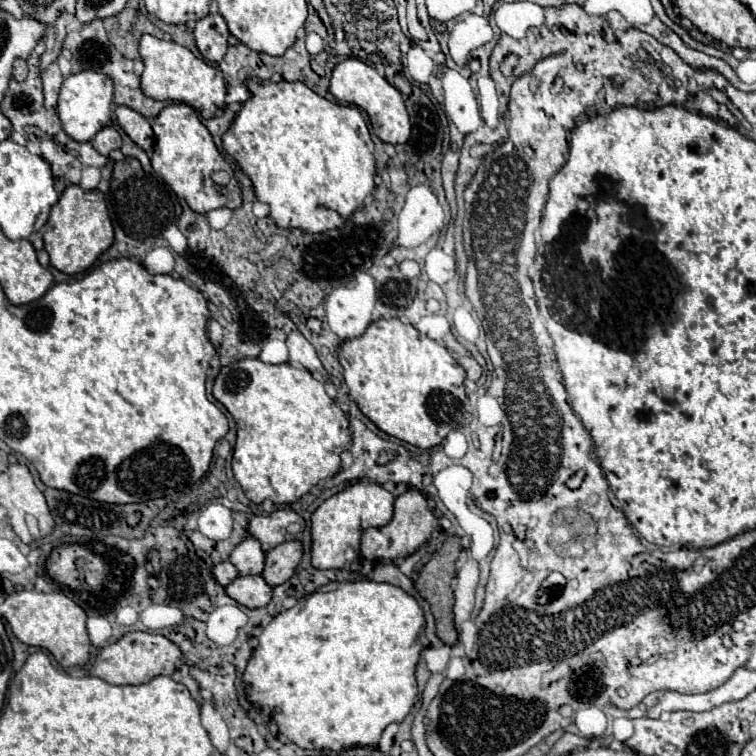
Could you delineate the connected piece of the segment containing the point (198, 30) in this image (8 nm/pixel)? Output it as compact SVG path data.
M209 14L201 20L197 20L195 26L195 42L205 60L219 62L225 56L227 40L229 40L229 28L221 14Z

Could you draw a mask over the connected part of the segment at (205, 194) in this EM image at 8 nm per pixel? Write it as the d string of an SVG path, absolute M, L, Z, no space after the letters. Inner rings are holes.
M171 104L163 108L153 120L155 152L151 156L153 170L183 198L193 212L207 214L215 208L239 208L241 188L233 176L231 166L219 154L209 130L201 124L199 114L187 104Z

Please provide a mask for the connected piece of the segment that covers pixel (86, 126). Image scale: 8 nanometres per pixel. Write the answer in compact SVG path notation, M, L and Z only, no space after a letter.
M81 70L63 80L59 102L57 102L57 114L63 124L65 134L71 136L73 140L89 142L101 128L109 124L111 108L113 108L113 80L107 74Z

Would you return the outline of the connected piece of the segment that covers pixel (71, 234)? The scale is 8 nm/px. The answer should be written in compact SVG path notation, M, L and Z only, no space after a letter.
M67 186L59 196L59 202L51 208L51 216L43 232L43 244L51 266L57 270L65 274L79 274L87 270L113 244L113 226L103 194L99 190L87 192L81 186Z

